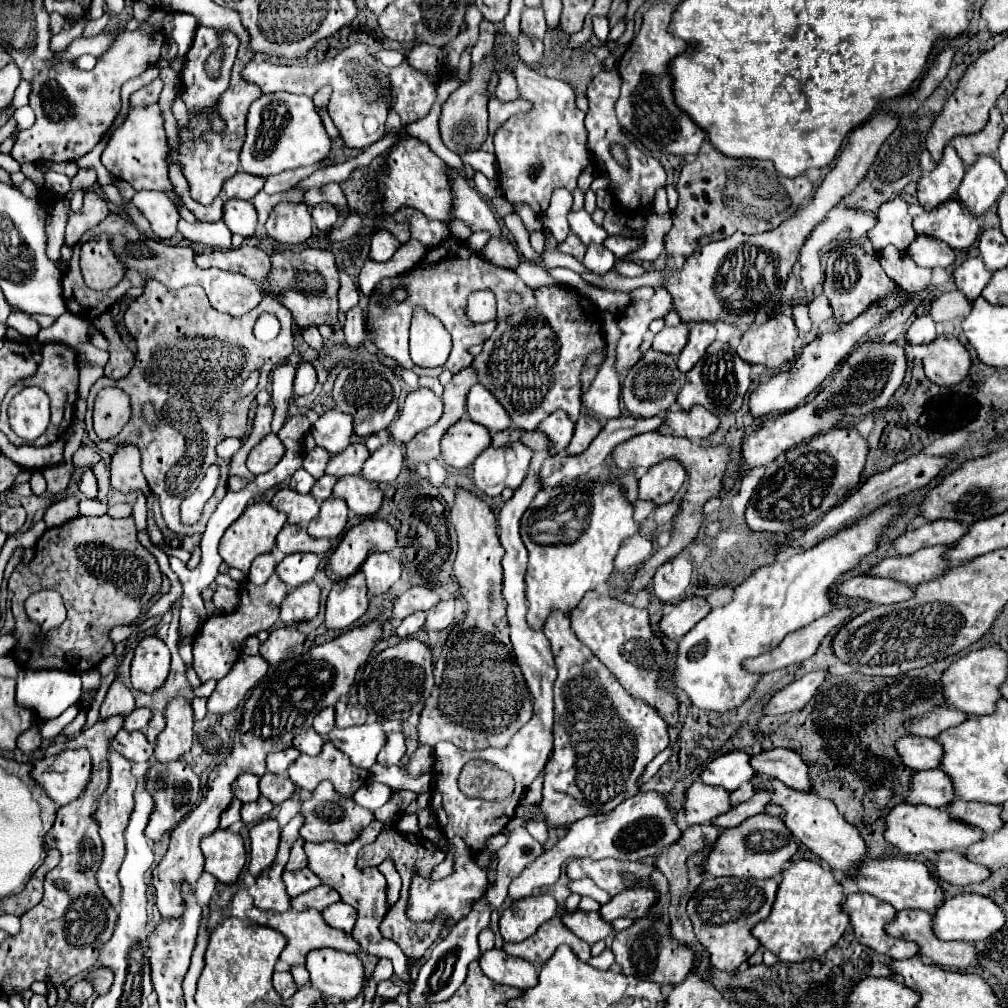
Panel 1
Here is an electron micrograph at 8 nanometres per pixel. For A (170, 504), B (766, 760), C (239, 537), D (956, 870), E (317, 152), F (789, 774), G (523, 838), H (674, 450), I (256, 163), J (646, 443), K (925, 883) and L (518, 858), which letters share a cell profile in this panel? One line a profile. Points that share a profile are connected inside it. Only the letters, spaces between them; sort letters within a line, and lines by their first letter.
A
B F
C
D
E I
G L
H J
K

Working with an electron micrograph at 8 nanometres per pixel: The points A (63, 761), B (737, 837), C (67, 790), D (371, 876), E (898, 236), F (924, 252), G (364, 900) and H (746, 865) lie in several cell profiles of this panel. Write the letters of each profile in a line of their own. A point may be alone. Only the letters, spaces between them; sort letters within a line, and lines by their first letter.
A C
B H
D G
E
F

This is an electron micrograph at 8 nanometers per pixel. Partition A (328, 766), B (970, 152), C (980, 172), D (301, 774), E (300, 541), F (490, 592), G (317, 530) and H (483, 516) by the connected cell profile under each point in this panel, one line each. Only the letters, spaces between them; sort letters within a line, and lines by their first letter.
A D
B
C
E
F H
G

